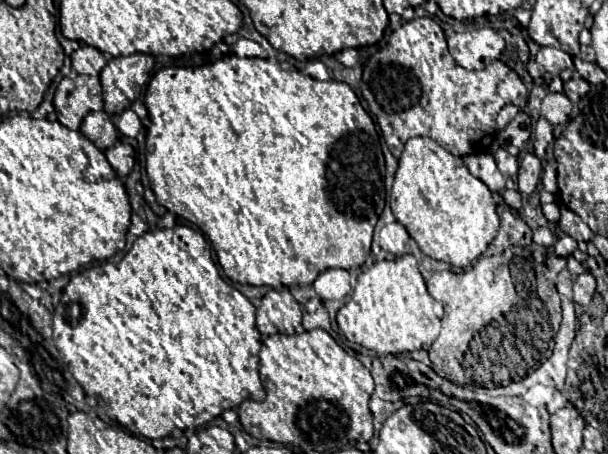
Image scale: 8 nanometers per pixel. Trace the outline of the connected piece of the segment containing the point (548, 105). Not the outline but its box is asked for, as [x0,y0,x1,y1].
[542,92,572,126]

